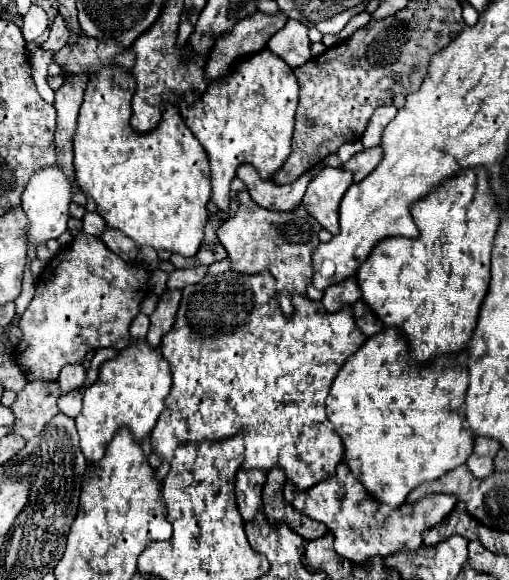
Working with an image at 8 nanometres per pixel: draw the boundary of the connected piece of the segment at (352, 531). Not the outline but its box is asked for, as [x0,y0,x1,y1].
[290,462,456,564]

